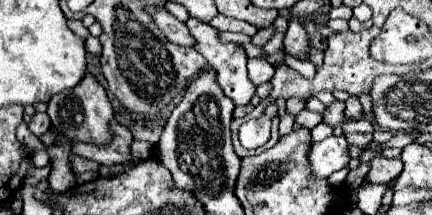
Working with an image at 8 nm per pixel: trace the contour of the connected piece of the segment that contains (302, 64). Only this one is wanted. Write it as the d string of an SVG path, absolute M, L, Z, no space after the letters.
M288 56L285 63L301 73L305 78L312 79L315 76L316 67L309 61L300 61Z

